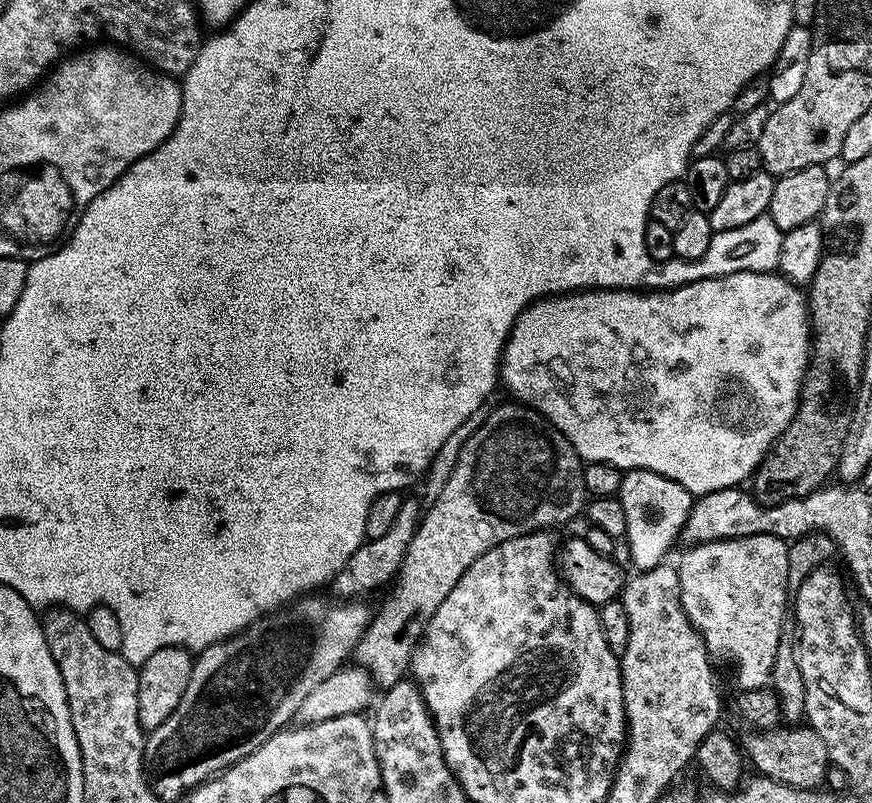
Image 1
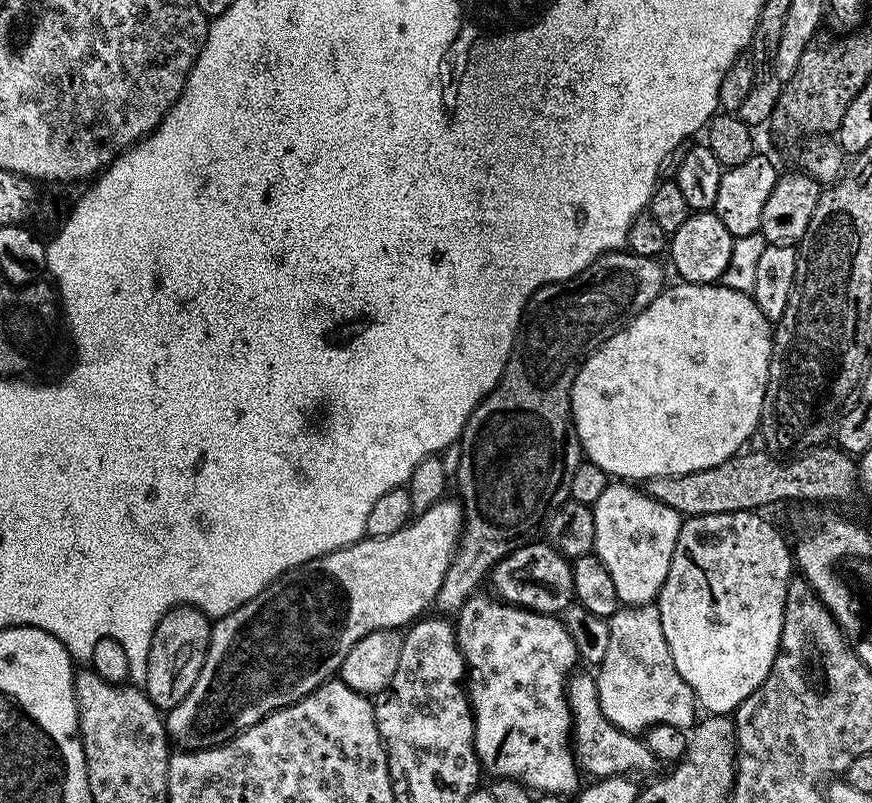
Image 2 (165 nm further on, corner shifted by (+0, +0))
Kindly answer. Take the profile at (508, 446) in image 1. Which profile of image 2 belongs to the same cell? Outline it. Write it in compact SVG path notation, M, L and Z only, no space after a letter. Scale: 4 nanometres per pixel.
M627 250L608 252L604 256L599 256L594 263L586 266L586 270L582 270L574 278L560 280L556 284L541 284L536 292L529 297L528 304L522 309L520 331L512 345L512 352L509 354L508 361L504 367L504 374L497 382L496 389L470 414L470 418L464 427L464 435L458 441L460 465L456 468L456 478L454 474L454 488L456 484L457 490L460 491L458 499L464 506L464 531L460 533L460 543L456 546L452 564L446 570L446 578L442 578L442 586L436 595L434 608L437 613L459 614L464 603L470 597L477 595L479 588L476 587L483 580L485 583L486 577L491 573L492 568L504 556L510 555L512 551L523 545L532 536L530 535L531 532L539 524L541 527L547 521L552 509L560 508L569 499L570 478L574 478L574 470L582 459L580 440L576 437L576 428L572 424L572 387L574 386L574 378L578 374L580 367L587 362L588 357L596 349L601 348L615 332L622 331L639 312L646 310L646 306L650 306L650 302L654 302L654 298L658 298L658 294L664 291L666 281L664 281L664 268L660 263L659 259L650 256L639 256Z

